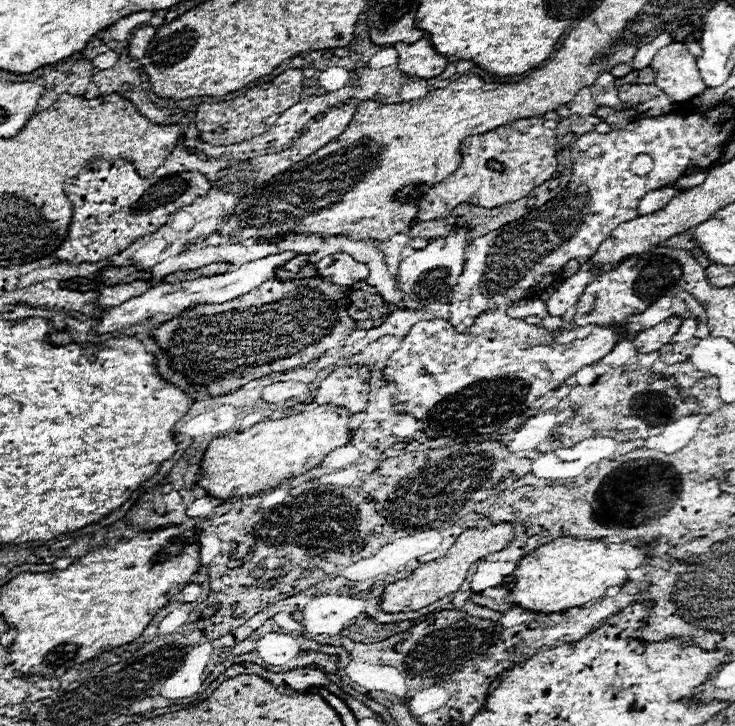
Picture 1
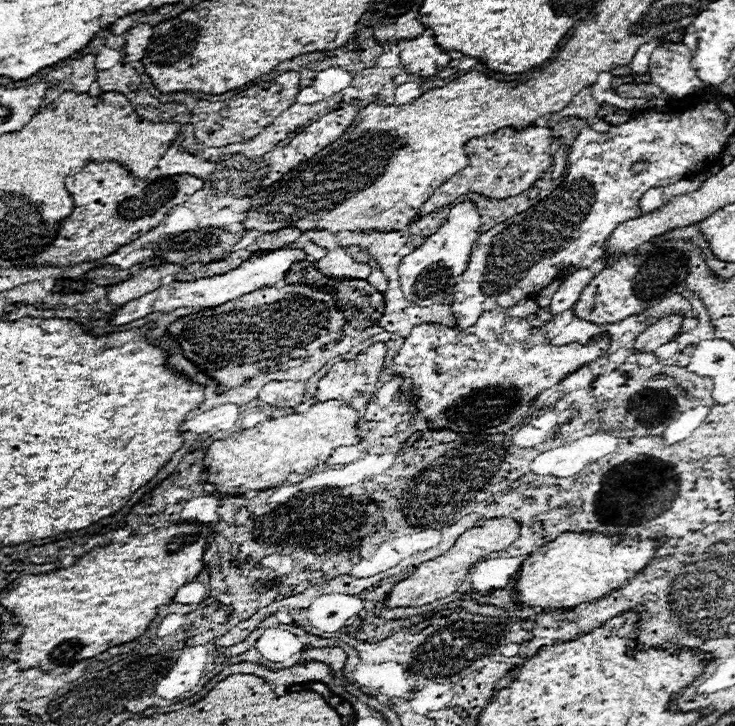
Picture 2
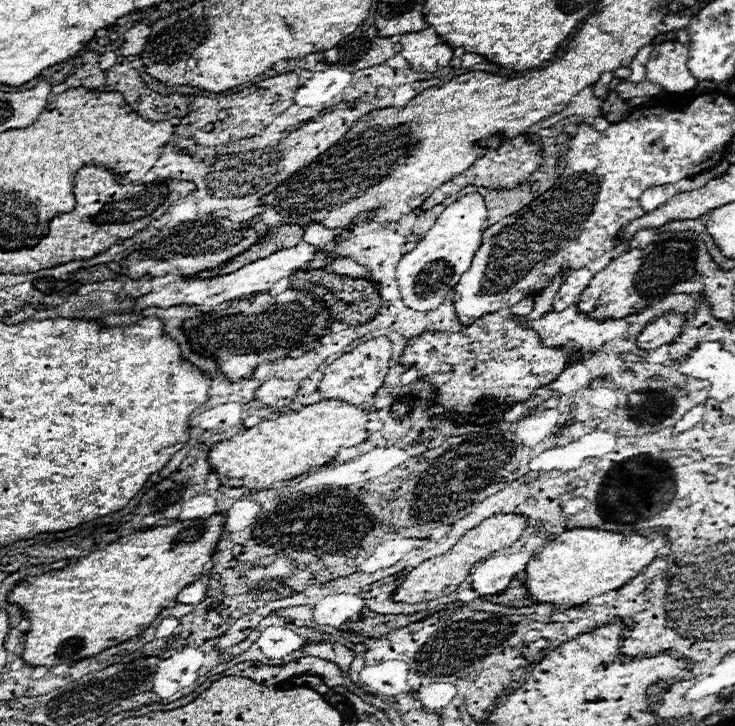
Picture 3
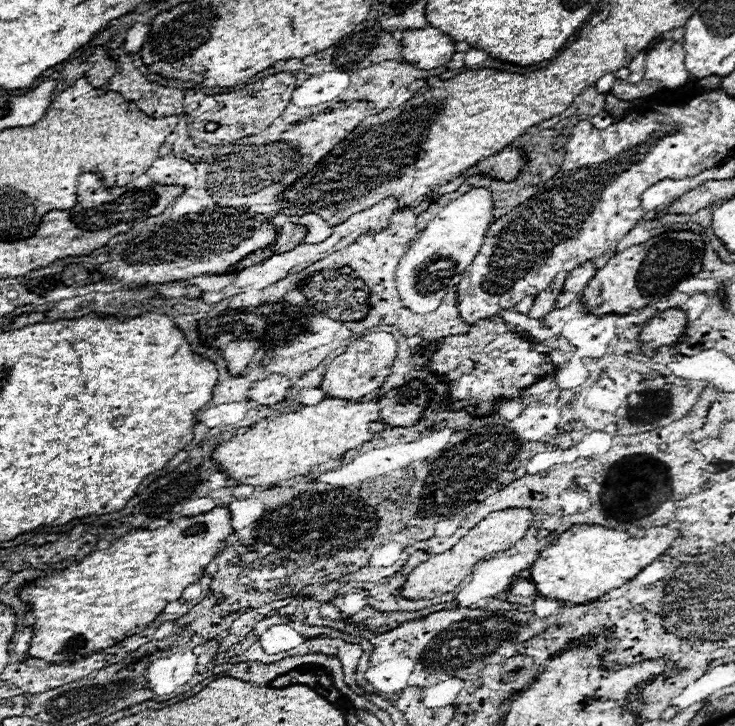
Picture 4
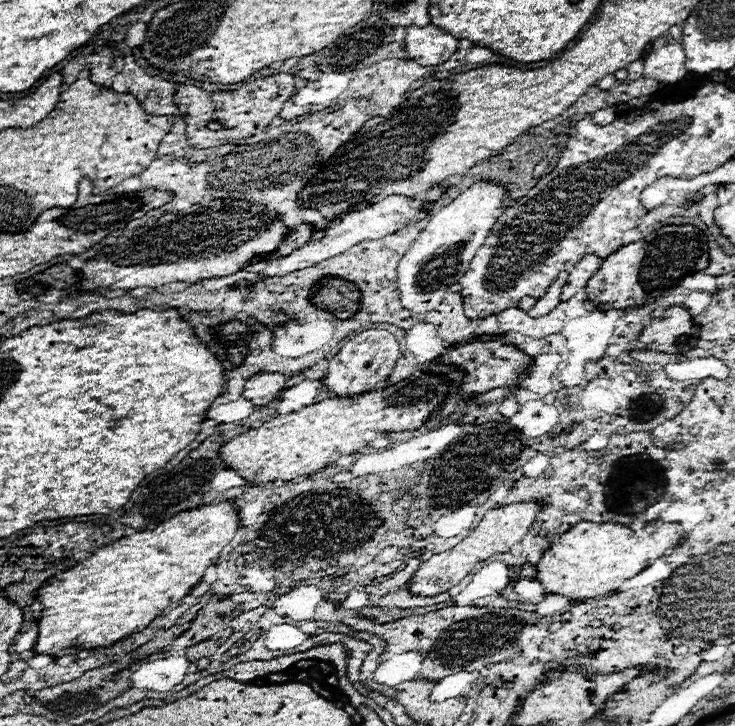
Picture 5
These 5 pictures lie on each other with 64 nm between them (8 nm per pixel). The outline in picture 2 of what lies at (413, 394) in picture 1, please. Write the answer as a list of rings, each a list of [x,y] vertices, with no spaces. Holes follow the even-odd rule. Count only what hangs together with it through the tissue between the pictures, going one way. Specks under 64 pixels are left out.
[[[500,310],[484,312],[476,324],[466,330],[448,328],[444,324],[418,324],[404,338],[402,348],[392,358],[398,378],[412,378],[412,386],[406,390],[412,396],[416,412],[428,422],[430,430],[448,428],[452,432],[476,432],[504,424],[510,412],[518,410],[526,402],[532,402],[540,392],[552,388],[570,372],[606,354],[610,338],[606,334],[588,340],[586,344],[552,346],[540,328],[530,326],[524,318],[510,318]]]

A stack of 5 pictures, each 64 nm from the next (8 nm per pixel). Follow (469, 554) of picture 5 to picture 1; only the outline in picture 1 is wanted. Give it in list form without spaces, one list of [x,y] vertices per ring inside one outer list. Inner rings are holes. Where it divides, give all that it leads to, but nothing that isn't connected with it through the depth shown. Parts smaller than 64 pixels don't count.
[[[502,522],[502,524],[494,524],[494,526],[488,526],[486,530],[478,530],[478,528],[468,528],[464,534],[458,536],[458,540],[454,542],[454,546],[438,560],[432,560],[432,562],[426,562],[422,566],[418,566],[408,578],[404,580],[398,580],[394,584],[388,584],[384,588],[384,594],[380,596],[380,608],[388,614],[394,614],[394,612],[410,612],[410,610],[420,610],[424,606],[430,606],[434,604],[436,600],[448,596],[448,594],[454,594],[460,590],[466,574],[468,574],[468,568],[492,554],[492,552],[498,552],[502,548],[508,546],[508,542],[512,540],[512,524],[508,522]]]

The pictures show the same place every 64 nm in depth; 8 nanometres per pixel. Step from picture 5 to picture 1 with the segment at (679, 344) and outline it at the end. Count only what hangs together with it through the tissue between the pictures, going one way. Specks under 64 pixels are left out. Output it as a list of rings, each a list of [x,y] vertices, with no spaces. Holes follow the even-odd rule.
[[[672,316],[670,320],[664,320],[644,332],[640,332],[636,338],[634,338],[634,346],[636,346],[636,352],[642,352],[642,354],[648,354],[648,352],[656,352],[660,350],[664,344],[668,344],[672,340],[672,336],[678,332],[682,320]]]

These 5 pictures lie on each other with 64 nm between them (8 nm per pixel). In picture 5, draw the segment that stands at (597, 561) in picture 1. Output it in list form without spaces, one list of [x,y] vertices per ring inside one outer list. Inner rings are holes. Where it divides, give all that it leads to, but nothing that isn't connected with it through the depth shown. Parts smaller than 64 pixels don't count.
[[[580,522],[564,532],[562,538],[542,554],[540,562],[536,564],[536,580],[542,584],[546,594],[558,594],[584,602],[588,598],[618,590],[624,580],[634,578],[656,558],[674,548],[680,538],[684,538],[684,534],[684,528],[676,522],[658,522],[652,526],[648,524],[638,532],[612,522]]]

